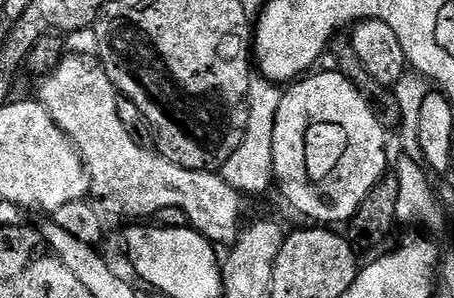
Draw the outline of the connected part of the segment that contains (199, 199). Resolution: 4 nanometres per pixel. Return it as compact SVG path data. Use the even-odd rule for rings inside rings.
M78 53L68 54L68 59L63 59L47 75L47 80L39 87L38 102L53 117L53 121L65 132L75 150L79 152L80 159L87 172L87 181L90 194L101 204L102 210L108 216L128 215L131 221L135 221L138 215L154 216L155 212L172 207L181 209L185 213L188 224L194 227L200 235L213 245L230 245L239 238L241 222L239 218L243 215L244 196L237 189L233 189L222 174L209 171L190 171L181 169L181 165L173 165L164 155L154 150L146 151L143 147L135 144L132 132L121 121L117 110L116 84L112 83L107 76L106 66L98 63L95 57L88 57Z

